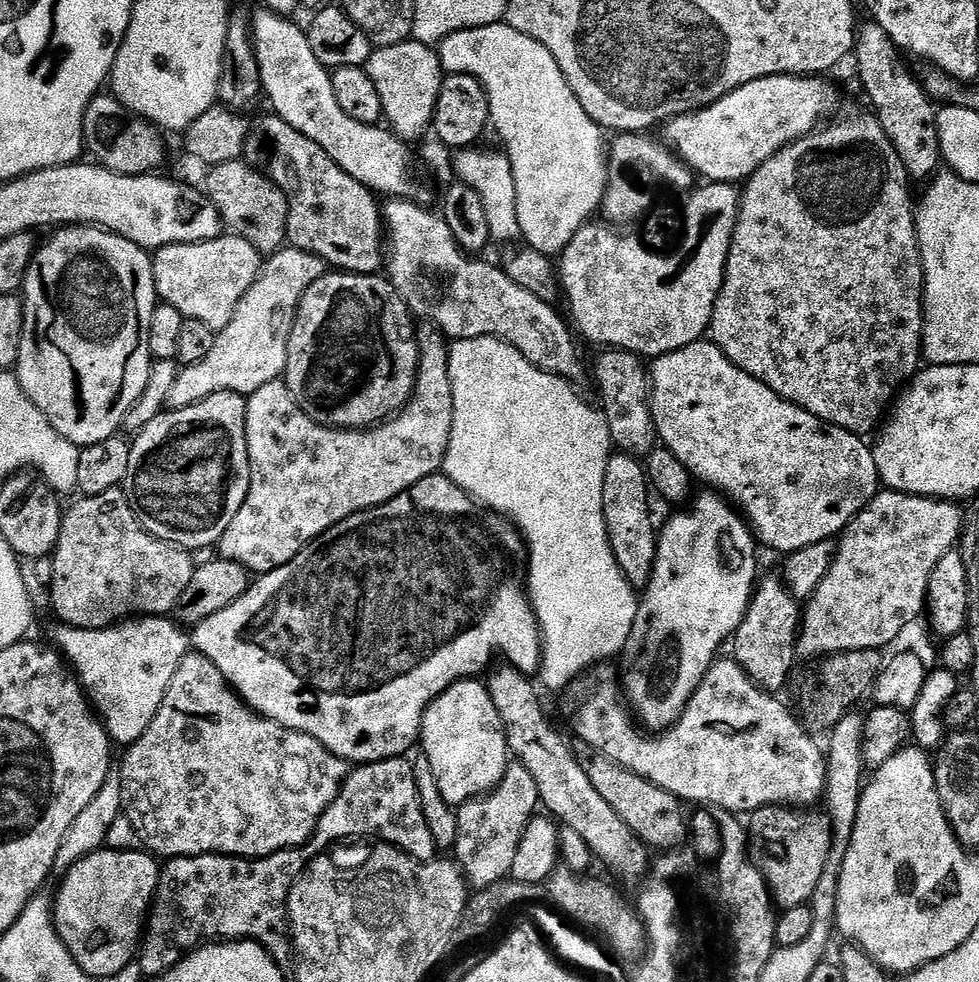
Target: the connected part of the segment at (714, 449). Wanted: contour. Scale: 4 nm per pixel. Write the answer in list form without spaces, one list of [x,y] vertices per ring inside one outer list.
[[[697,342],[682,350],[674,350],[665,356],[655,357],[653,364],[656,365],[650,368],[650,405],[659,443],[672,451],[697,481],[705,480],[709,489],[723,494],[733,505],[738,506],[757,541],[763,547],[765,544],[766,547],[773,548],[776,552],[789,554],[802,550],[803,547],[814,546],[815,543],[823,540],[839,537],[844,529],[852,523],[854,517],[859,512],[863,512],[867,504],[876,497],[881,483],[874,462],[874,454],[869,445],[866,446],[860,441],[863,439],[857,433],[847,432],[845,428],[840,428],[836,424],[827,424],[825,420],[819,420],[817,416],[802,410],[796,404],[783,400],[774,390],[770,390],[770,386],[766,386],[758,378],[746,374],[738,365],[728,360],[718,345],[711,342]]]

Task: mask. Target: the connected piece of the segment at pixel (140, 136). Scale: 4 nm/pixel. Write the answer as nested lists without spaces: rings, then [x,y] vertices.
[[[97,94],[90,102],[84,115],[84,143],[87,151],[92,151],[91,159],[101,168],[108,168],[117,172],[119,176],[147,176],[155,173],[156,168],[164,160],[164,140],[153,125],[143,118],[137,118],[129,112],[115,96],[111,94]]]

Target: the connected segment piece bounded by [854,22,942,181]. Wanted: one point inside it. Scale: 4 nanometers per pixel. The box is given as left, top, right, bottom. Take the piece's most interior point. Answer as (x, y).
(905, 110)

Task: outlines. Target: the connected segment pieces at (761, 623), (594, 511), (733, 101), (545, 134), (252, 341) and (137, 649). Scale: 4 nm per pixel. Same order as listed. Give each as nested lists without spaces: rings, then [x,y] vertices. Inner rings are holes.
[[[779,575],[768,576],[755,585],[752,601],[730,641],[731,655],[741,670],[763,692],[780,694],[798,661],[798,641],[802,627],[802,604],[792,596]]]
[[[483,336],[457,340],[448,350],[448,370],[453,402],[452,437],[446,450],[446,458],[442,469],[443,475],[455,482],[477,504],[491,510],[515,524],[516,531],[526,541],[526,568],[534,572],[538,568],[540,556],[548,556],[548,568],[552,571],[552,624],[546,618],[540,620],[540,634],[544,642],[544,658],[540,661],[539,679],[544,679],[548,688],[563,690],[573,684],[579,676],[589,668],[611,661],[611,656],[619,657],[623,653],[626,642],[630,638],[630,630],[634,626],[634,618],[640,609],[637,589],[624,577],[618,562],[614,558],[614,550],[610,546],[610,538],[606,530],[604,503],[602,502],[602,486],[606,478],[606,462],[613,455],[614,445],[604,413],[599,407],[590,408],[589,404],[575,396],[575,389],[568,380],[547,372],[531,364],[514,346],[496,336]]]
[[[820,76],[758,78],[699,112],[681,111],[665,126],[663,143],[697,177],[705,176],[705,181],[714,184],[747,181],[771,156],[816,131],[821,122],[833,115],[838,100],[836,88],[824,80],[827,79]]]
[[[506,22],[458,30],[438,45],[440,62],[445,73],[473,76],[488,95],[491,127],[500,135],[503,151],[512,164],[514,186],[518,190],[518,226],[523,243],[552,258],[564,251],[577,230],[593,219],[592,211],[604,201],[609,171],[605,133],[582,110],[582,102],[570,90],[554,54],[524,32],[514,30]]]
[[[285,246],[273,252],[263,261],[260,277],[246,290],[242,302],[234,310],[230,322],[216,333],[214,350],[202,358],[202,362],[181,367],[176,373],[176,381],[168,394],[167,407],[185,408],[205,400],[210,394],[219,392],[238,392],[251,394],[270,382],[281,379],[288,361],[288,343],[290,330],[294,326],[294,316],[302,302],[302,294],[318,277],[326,271],[324,260],[308,251]],[[276,268],[276,276],[284,280],[288,287],[285,300],[272,297],[272,271]]]
[[[141,616],[129,618],[111,628],[70,628],[62,623],[55,627],[55,647],[76,673],[76,679],[100,717],[109,740],[116,746],[131,746],[135,740],[142,738],[142,734],[146,734],[150,722],[154,722],[158,706],[162,706],[162,698],[166,698],[166,690],[178,670],[180,658],[185,655],[186,647],[180,637],[181,625],[175,619],[164,616]]]

